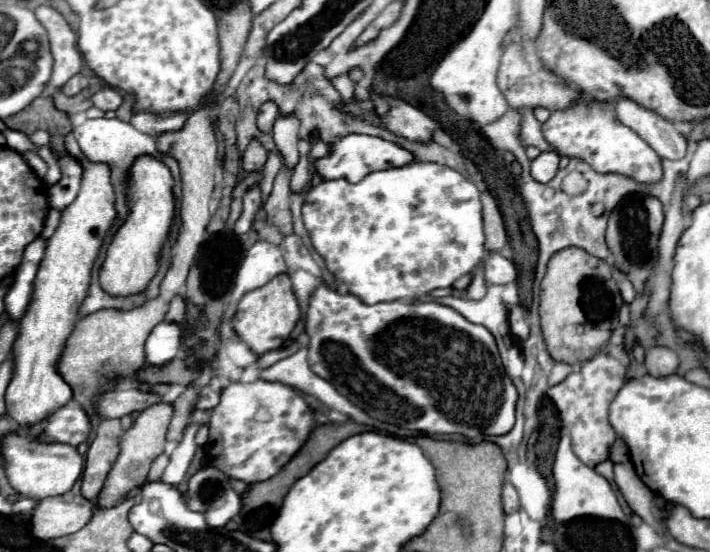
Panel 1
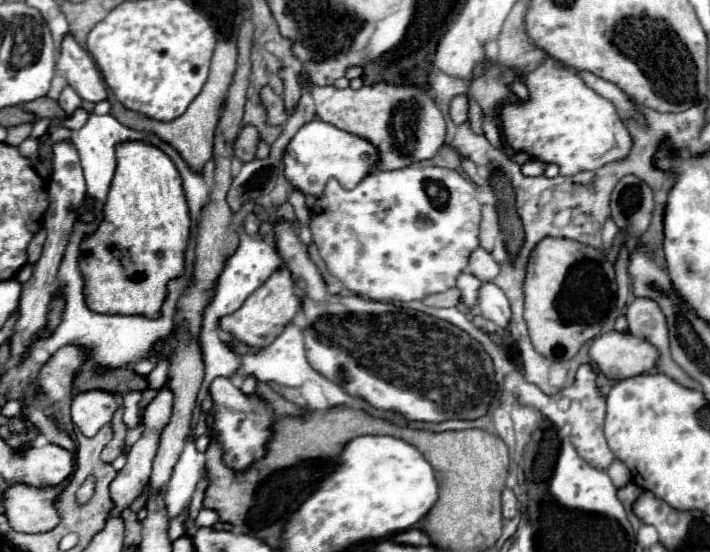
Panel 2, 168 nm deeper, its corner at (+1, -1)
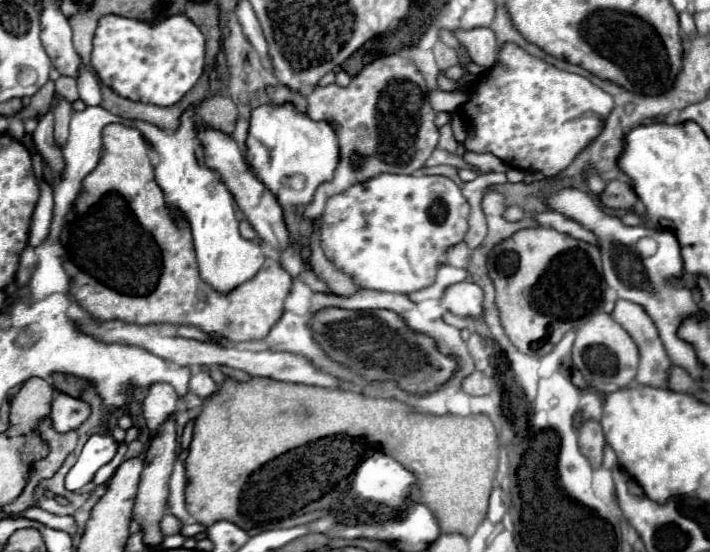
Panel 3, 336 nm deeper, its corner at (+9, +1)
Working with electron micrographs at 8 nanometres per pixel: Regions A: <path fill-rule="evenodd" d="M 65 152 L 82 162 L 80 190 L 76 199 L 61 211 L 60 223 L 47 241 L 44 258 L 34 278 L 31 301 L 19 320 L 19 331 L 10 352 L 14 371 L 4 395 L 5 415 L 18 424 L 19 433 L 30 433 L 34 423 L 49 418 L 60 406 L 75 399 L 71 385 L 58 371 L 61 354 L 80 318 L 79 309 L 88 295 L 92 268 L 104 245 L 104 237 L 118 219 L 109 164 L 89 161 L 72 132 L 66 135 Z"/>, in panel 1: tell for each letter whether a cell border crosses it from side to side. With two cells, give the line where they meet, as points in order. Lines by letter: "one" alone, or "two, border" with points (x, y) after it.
A: one

